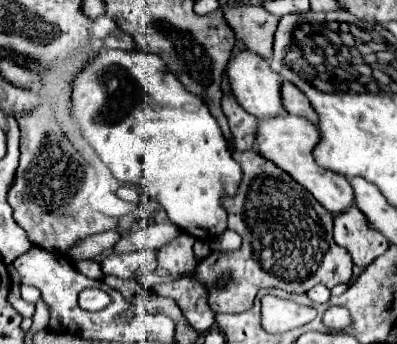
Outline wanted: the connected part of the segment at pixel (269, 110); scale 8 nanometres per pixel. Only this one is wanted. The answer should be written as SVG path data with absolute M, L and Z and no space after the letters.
M242 50L238 52L226 66L228 78L230 78L230 86L232 92L236 96L236 100L240 102L240 106L250 112L252 116L256 116L258 120L266 120L268 116L284 116L286 110L282 106L282 92L280 92L280 76L268 66L268 62L260 56L254 56L254 52L250 50Z

